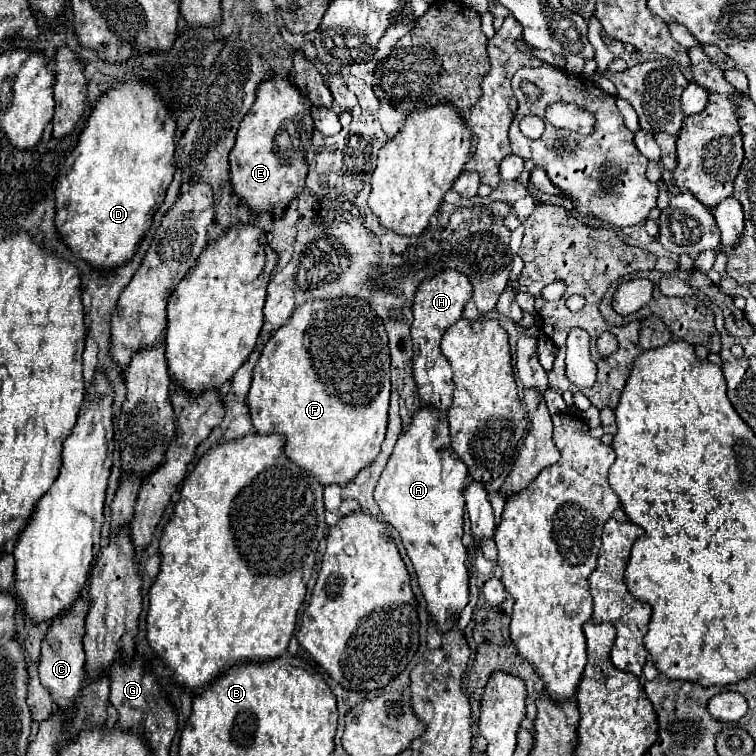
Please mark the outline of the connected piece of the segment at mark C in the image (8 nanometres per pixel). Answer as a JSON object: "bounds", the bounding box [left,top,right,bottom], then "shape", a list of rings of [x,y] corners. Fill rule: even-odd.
{"bounds":[38,596,88,708],"shape":[[[80,596],[70,608],[66,608],[64,612],[60,612],[58,616],[52,618],[50,628],[42,640],[38,676],[40,676],[40,682],[46,688],[50,688],[52,700],[56,704],[62,704],[62,708],[66,708],[66,704],[70,704],[70,700],[74,700],[74,696],[78,696],[78,692],[82,688],[84,662],[86,662],[82,638],[84,638],[84,616],[86,614],[88,614],[88,600],[84,596]]]}

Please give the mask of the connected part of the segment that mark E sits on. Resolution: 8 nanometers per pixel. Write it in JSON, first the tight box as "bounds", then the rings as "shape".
{"bounds":[230,78,314,212],"shape":[[[268,78],[264,80],[256,90],[256,102],[252,104],[250,112],[244,116],[236,144],[230,152],[230,180],[234,184],[234,194],[246,202],[254,212],[258,210],[274,210],[276,206],[286,208],[302,190],[304,190],[304,178],[308,174],[308,162],[306,152],[312,140],[314,122],[310,116],[310,100],[302,96],[302,92],[286,78]]]}

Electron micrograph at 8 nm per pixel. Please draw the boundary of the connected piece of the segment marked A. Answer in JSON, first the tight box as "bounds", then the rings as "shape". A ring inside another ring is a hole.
{"bounds":[374,406,468,630],"shape":[[[422,406],[412,414],[396,448],[376,484],[374,500],[386,522],[394,526],[408,550],[438,630],[450,630],[468,604],[468,550],[462,544],[462,514],[466,464],[450,446],[448,422],[434,406]]]}

